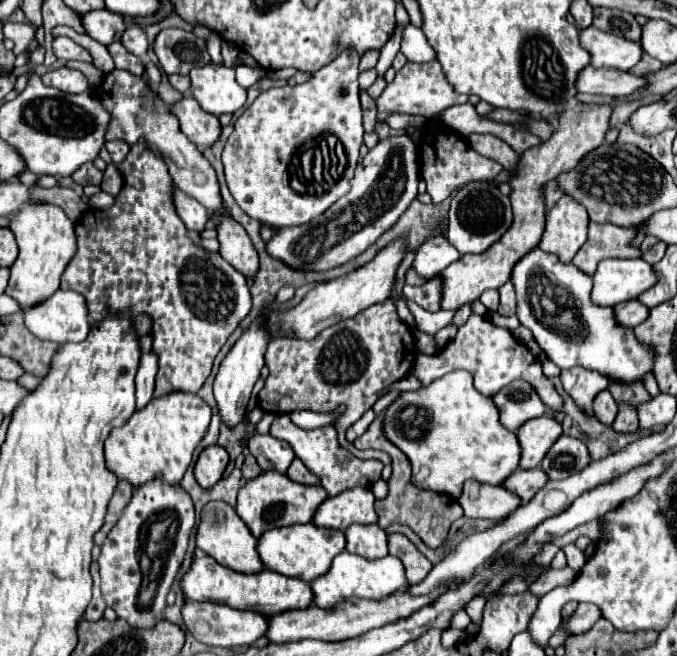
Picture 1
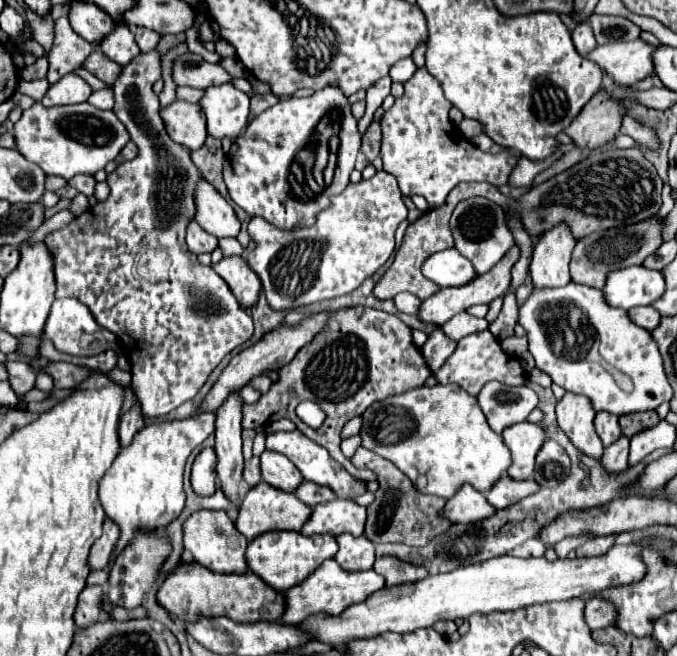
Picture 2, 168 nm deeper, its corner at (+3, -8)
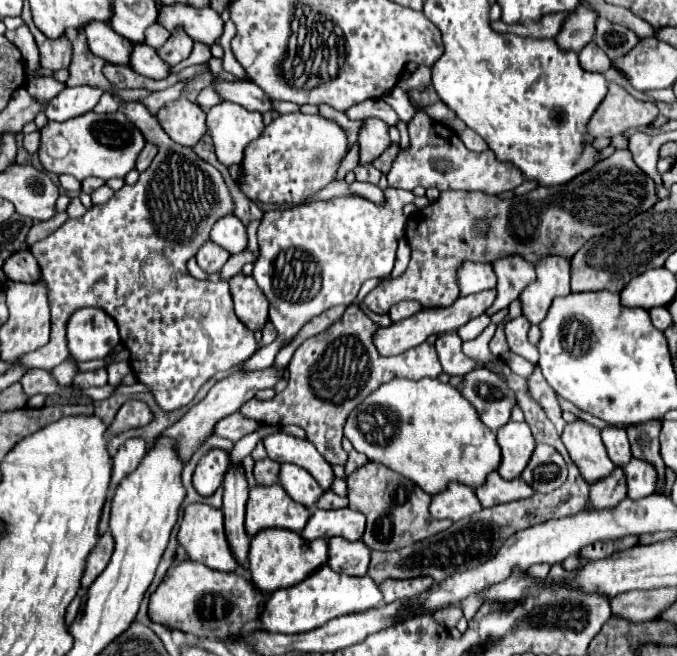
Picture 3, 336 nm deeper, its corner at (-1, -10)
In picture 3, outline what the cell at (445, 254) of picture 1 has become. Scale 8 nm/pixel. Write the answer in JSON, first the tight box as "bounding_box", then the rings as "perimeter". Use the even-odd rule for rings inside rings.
{"bounding_box":[456,262,496,294],"perimeter":[[[462,262],[460,270],[456,272],[458,284],[460,284],[460,294],[476,294],[488,288],[496,286],[496,276],[492,272],[492,266],[488,264],[476,264],[476,262]]]}

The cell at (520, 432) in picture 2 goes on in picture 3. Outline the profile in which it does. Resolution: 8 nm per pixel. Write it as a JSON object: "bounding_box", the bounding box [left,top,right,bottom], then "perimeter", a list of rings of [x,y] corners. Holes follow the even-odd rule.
{"bounding_box":[496,422,536,480],"perimeter":[[[508,422],[504,428],[500,428],[500,432],[496,432],[496,438],[502,448],[502,464],[498,474],[506,480],[514,480],[528,466],[536,440],[526,422]]]}

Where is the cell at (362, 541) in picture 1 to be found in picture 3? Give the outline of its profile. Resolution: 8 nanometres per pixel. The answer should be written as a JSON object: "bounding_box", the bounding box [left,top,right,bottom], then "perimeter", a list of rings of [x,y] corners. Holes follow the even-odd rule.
{"bounding_box":[328,538,370,576],"perimeter":[[[342,538],[328,540],[328,566],[340,574],[366,576],[370,564],[370,548],[362,542]]]}

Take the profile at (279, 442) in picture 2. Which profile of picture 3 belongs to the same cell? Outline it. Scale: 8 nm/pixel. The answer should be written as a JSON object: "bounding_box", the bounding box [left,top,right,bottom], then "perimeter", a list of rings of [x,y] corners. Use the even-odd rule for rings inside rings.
{"bounding_box":[264,432,334,490],"perimeter":[[[276,432],[264,438],[264,446],[268,452],[268,458],[276,462],[290,462],[296,466],[302,466],[308,470],[314,480],[324,488],[330,490],[334,480],[332,466],[320,456],[320,452],[314,448],[314,444],[306,438],[296,438],[286,432]]]}

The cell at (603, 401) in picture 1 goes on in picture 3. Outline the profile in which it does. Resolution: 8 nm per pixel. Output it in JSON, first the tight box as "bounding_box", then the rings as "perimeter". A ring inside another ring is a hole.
{"bounding_box":[602,426,632,466],"perimeter":[[[606,426],[606,428],[602,428],[602,440],[604,440],[608,456],[610,456],[610,460],[614,464],[624,466],[632,458],[630,444],[628,444],[624,428],[618,428],[618,426]]]}

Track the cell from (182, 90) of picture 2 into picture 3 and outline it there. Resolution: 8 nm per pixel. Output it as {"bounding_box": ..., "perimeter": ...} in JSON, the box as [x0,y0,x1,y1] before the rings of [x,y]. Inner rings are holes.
{"bounding_box":[196,86,222,112],"perimeter":[[[208,86],[208,88],[204,88],[204,92],[200,92],[200,96],[196,98],[196,102],[200,104],[200,108],[204,110],[204,112],[208,112],[208,108],[212,108],[214,104],[218,104],[222,98],[214,92],[214,88],[212,86]]]}

